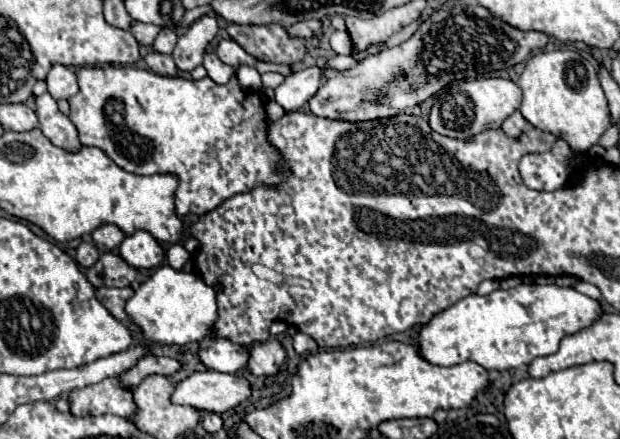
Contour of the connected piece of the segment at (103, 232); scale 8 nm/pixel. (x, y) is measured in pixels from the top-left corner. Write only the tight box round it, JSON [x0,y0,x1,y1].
[91,224,125,252]

